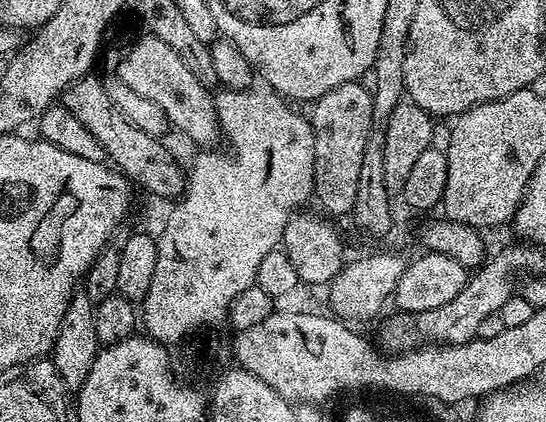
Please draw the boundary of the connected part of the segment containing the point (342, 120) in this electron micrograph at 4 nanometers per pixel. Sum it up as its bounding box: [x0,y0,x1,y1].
[310,81,374,216]

